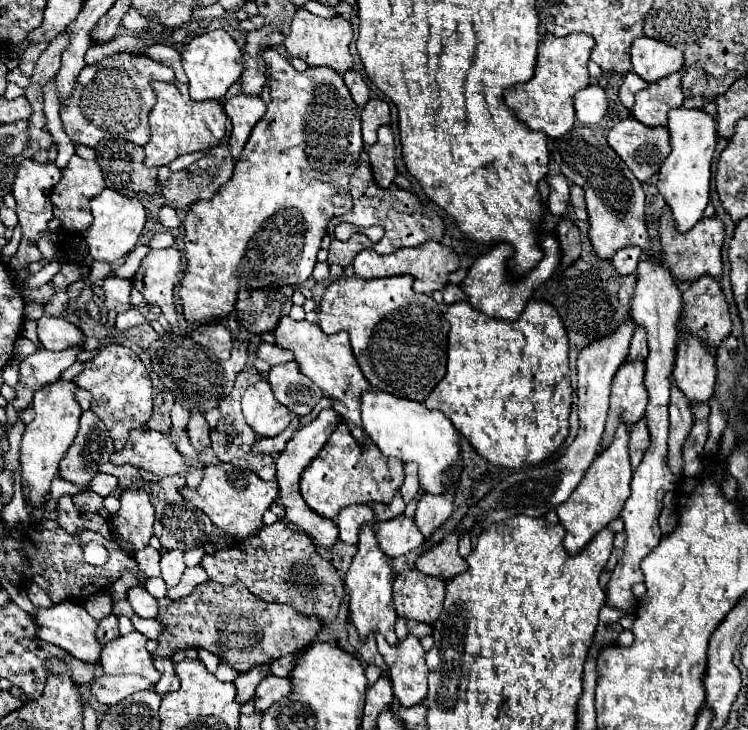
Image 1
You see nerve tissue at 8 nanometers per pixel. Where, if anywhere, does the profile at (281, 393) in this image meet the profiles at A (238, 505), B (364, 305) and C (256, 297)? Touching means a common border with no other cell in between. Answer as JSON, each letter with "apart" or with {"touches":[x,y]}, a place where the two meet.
{"A":"apart","B":"apart","C":"apart"}

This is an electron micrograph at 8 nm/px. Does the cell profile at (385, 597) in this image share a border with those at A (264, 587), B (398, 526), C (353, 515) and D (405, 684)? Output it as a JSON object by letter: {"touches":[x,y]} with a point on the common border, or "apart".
{"A":{"touches":[344,587]},"B":{"touches":[378,544]},"C":{"touches":[360,530]},"D":{"touches":[386,640]}}

